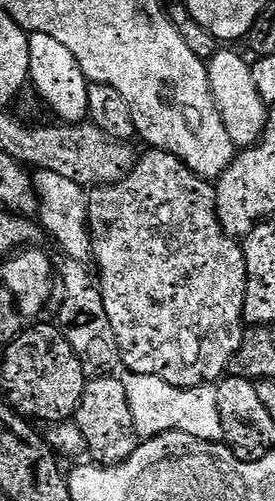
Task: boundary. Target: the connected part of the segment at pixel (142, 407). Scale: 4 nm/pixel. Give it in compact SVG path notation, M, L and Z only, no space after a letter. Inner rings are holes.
M132 373L123 378L123 383L140 439L155 438L158 434L170 430L180 430L194 438L205 438L212 442L224 441L223 420L219 411L219 391L214 385L181 388L157 376Z

